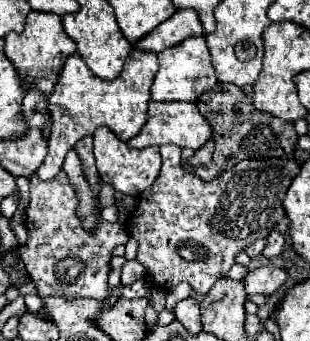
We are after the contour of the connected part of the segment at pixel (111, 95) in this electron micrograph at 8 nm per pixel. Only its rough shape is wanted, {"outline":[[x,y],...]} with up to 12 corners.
{"outline":[[132,50],[116,80],[74,54],[50,98],[40,180],[108,126],[122,142],[146,122],[158,56]]}

